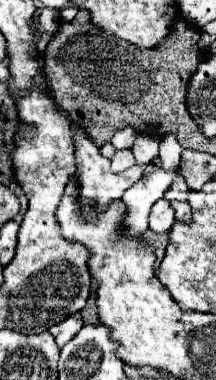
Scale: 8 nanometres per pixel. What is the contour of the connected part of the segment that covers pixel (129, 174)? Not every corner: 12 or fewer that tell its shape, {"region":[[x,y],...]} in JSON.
{"region":[[75,126],[81,202],[91,218],[143,176],[145,166],[113,174]]}

